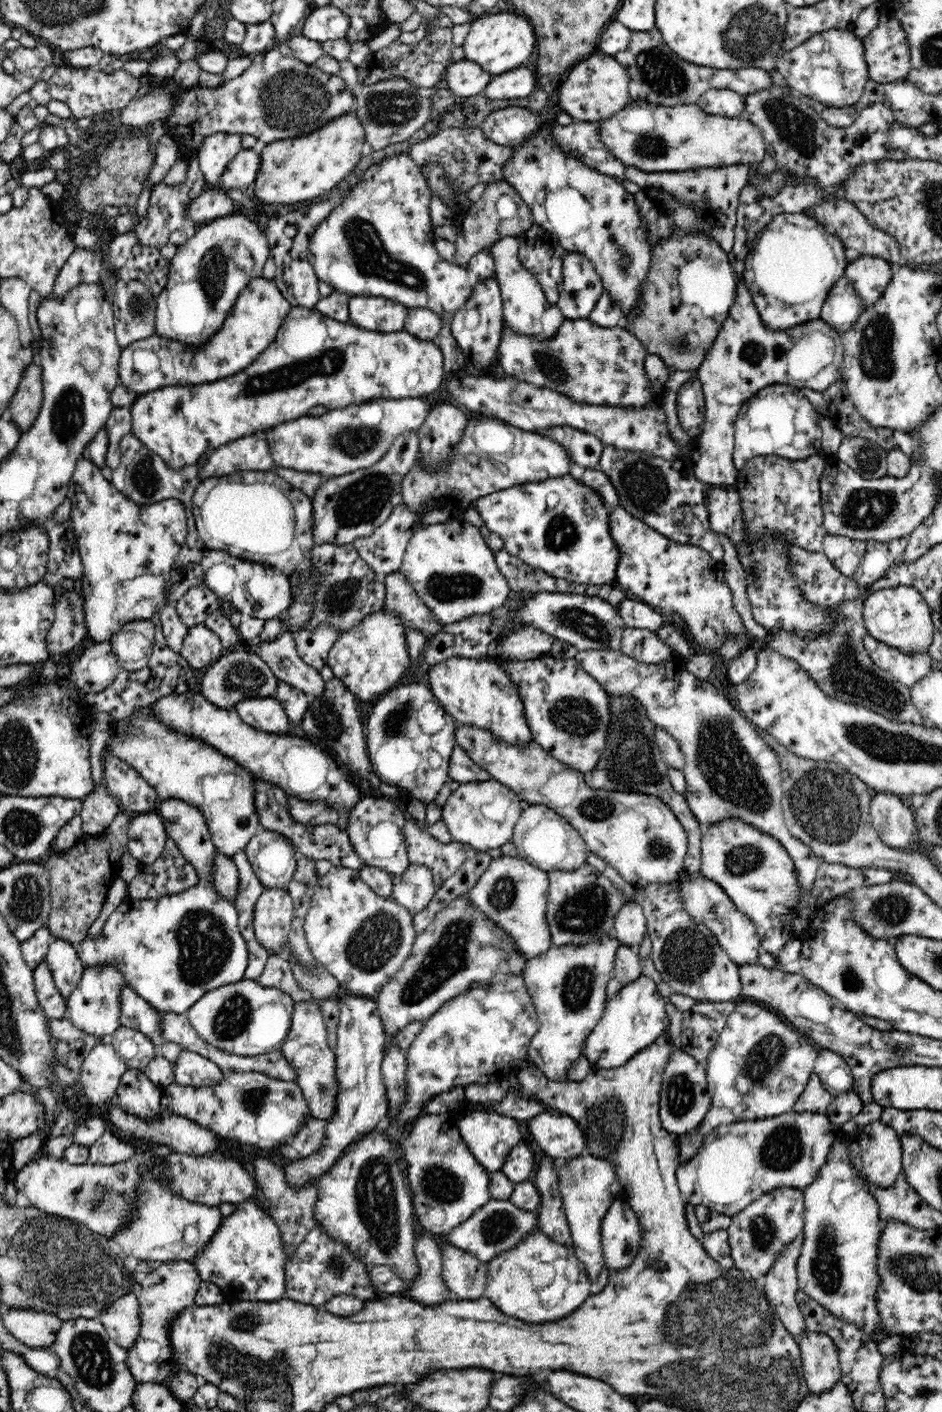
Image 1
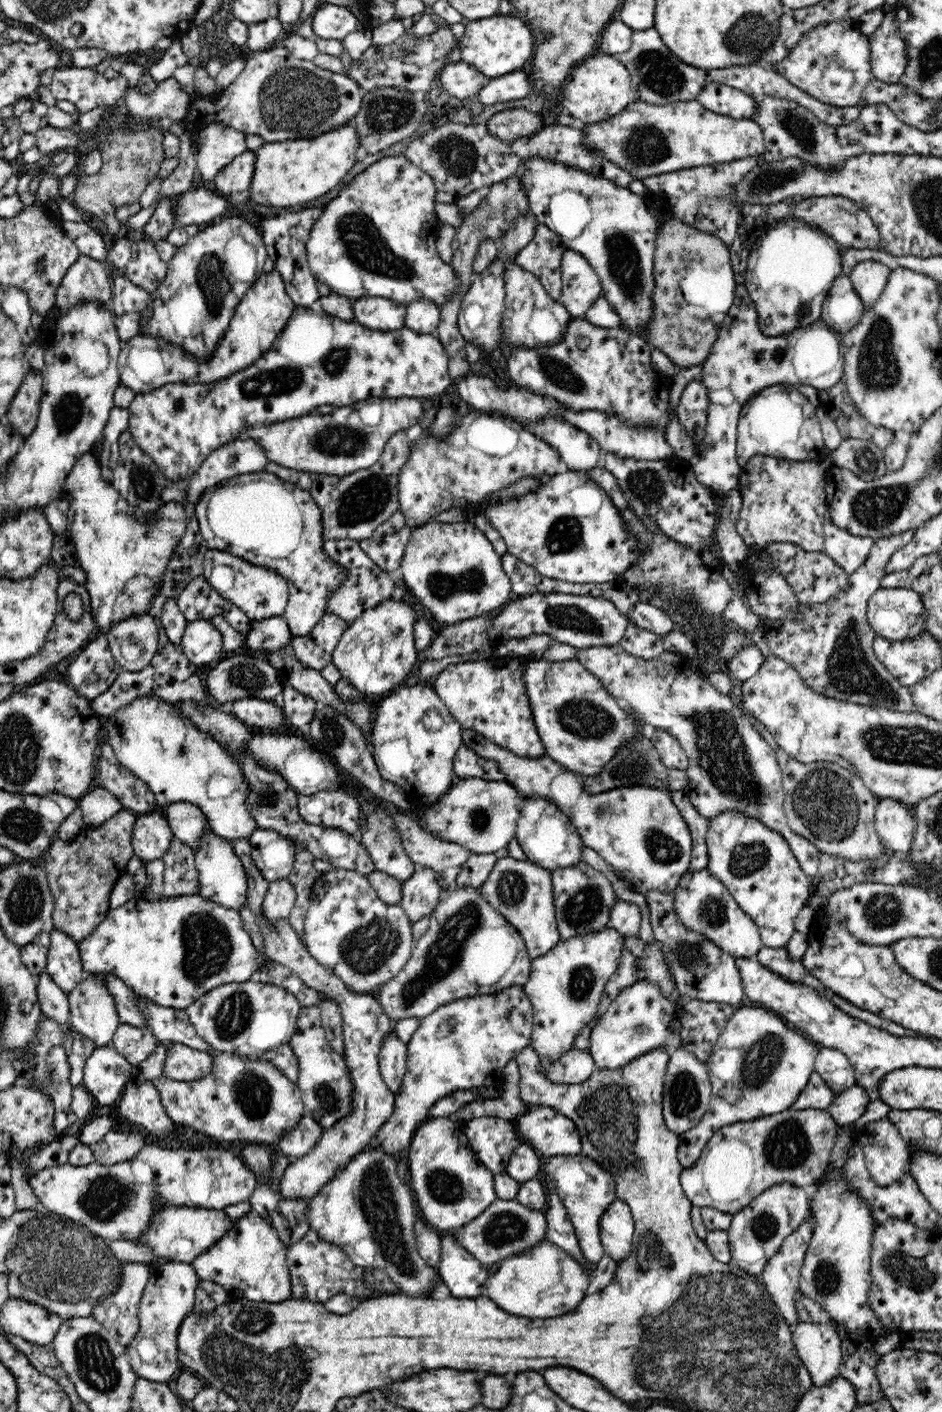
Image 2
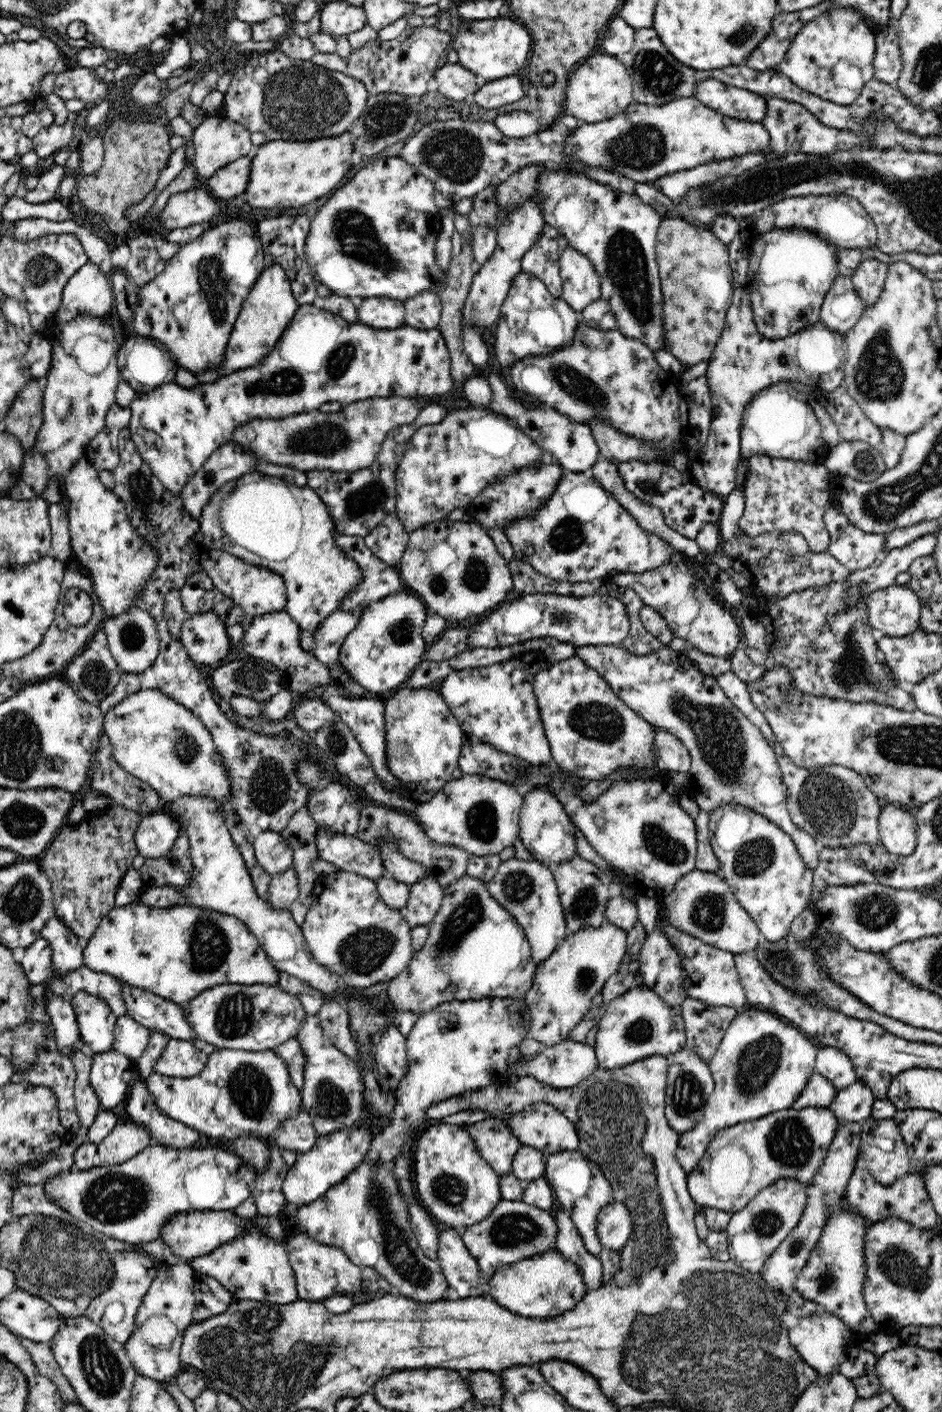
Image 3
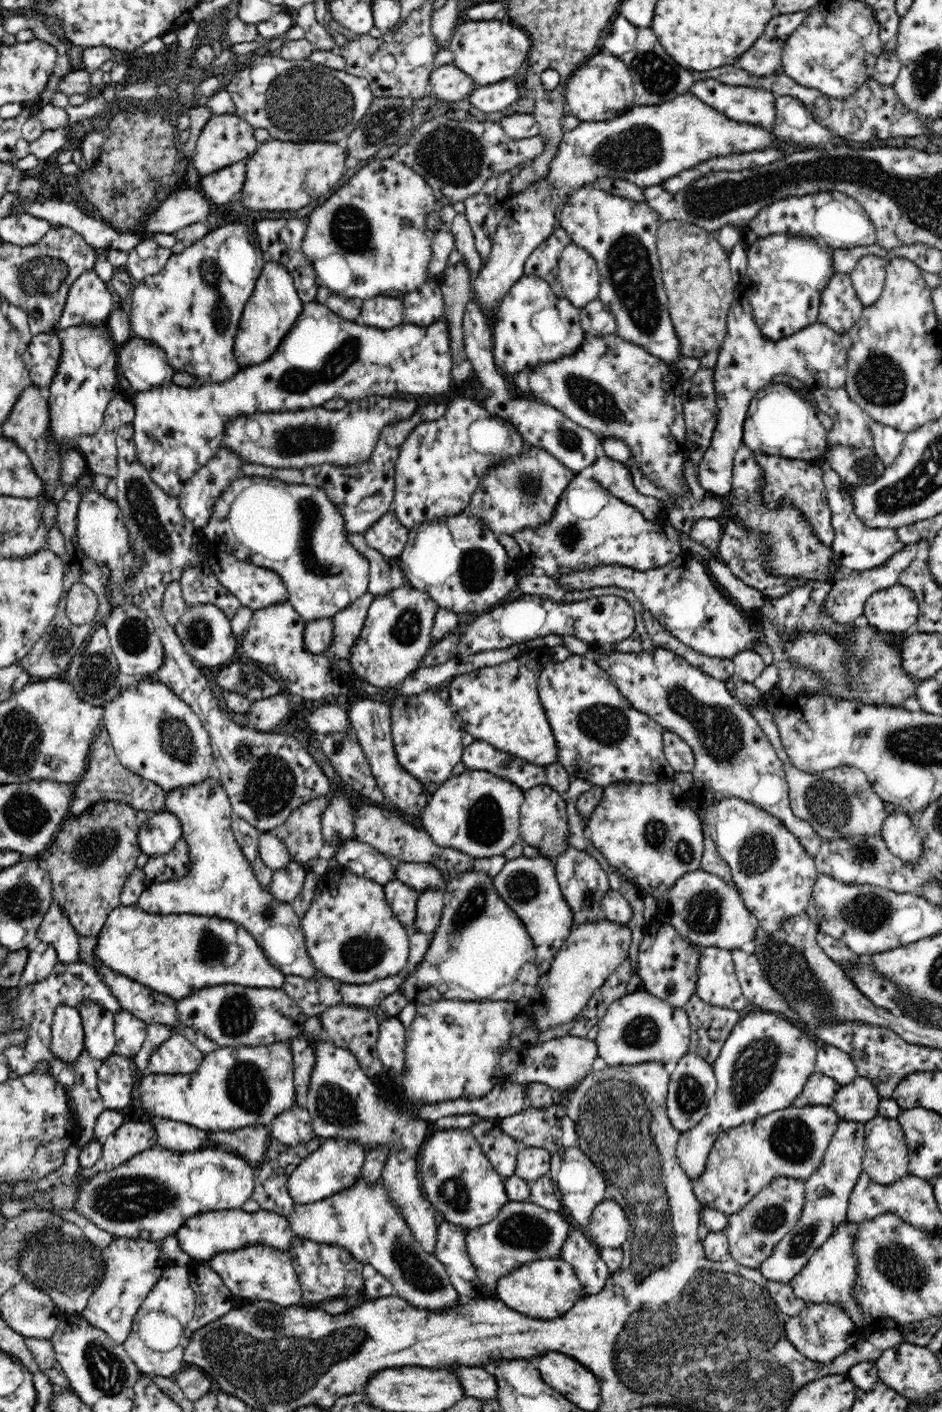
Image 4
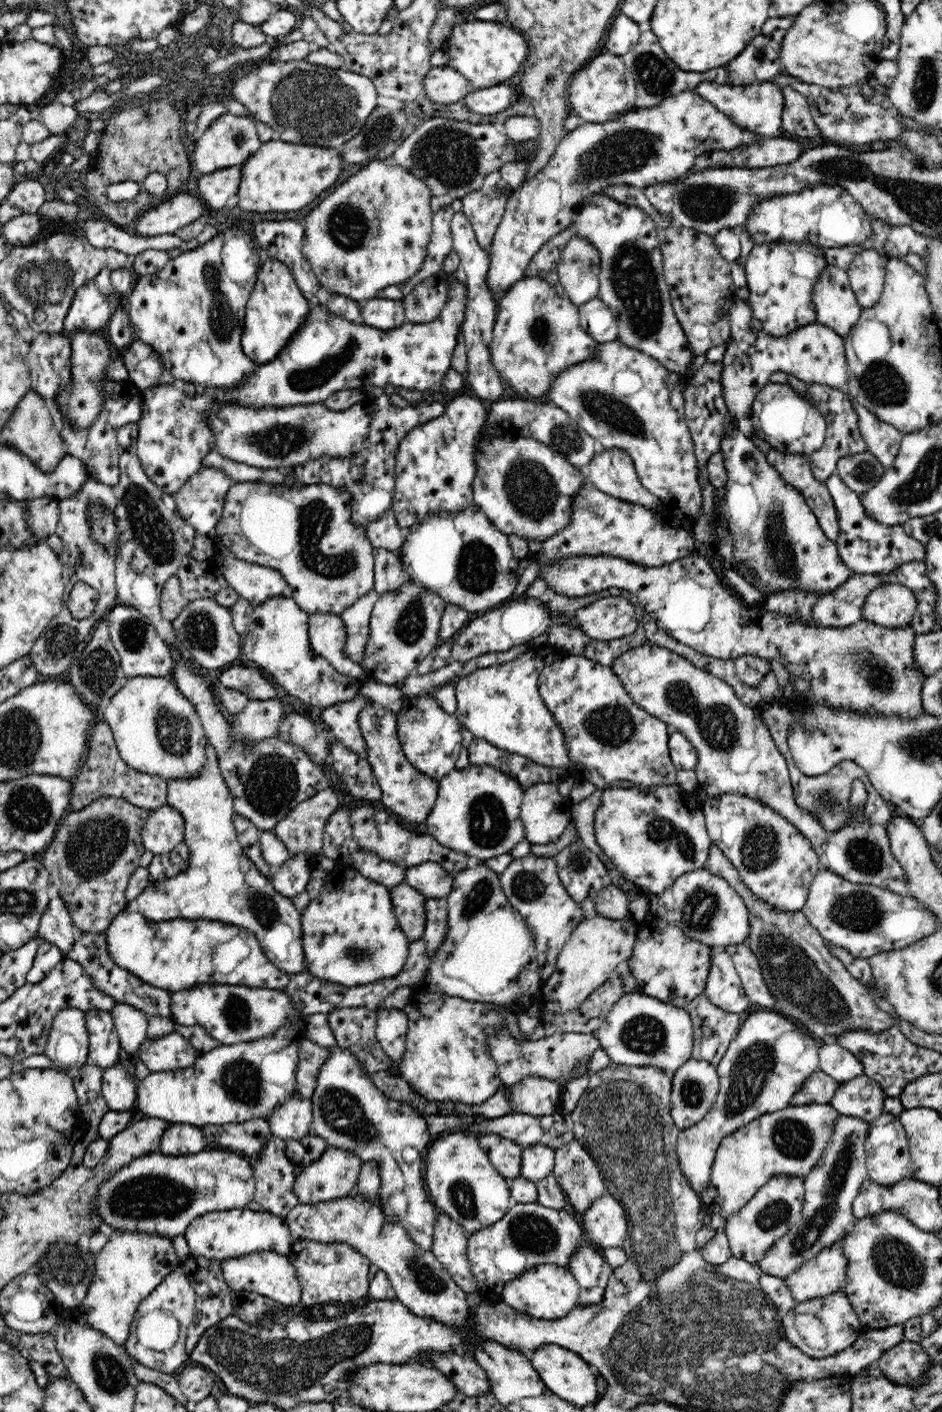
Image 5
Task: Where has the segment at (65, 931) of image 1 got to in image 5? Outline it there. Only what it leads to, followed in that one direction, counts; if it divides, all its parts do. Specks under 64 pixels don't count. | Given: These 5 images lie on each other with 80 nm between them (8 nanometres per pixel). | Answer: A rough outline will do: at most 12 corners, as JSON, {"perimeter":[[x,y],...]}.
{"perimeter":[[94,800],[42,862],[77,932],[128,906],[149,814]]}

